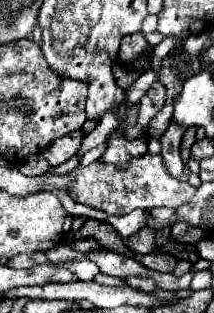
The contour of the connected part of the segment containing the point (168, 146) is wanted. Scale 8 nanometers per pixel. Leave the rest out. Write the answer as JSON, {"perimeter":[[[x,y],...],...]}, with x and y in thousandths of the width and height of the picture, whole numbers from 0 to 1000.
{"perimeter":[[[813,380],[794,387],[776,425],[757,425],[748,457],[757,457],[757,502],[776,514],[776,534],[794,540],[804,565],[841,565],[860,546],[860,514],[841,502],[841,450],[860,431],[860,406],[841,406]]]}

